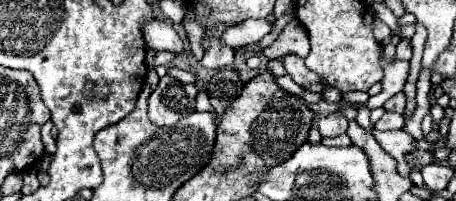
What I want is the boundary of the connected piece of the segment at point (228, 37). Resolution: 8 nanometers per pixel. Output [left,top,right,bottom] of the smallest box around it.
[220,19,270,49]

